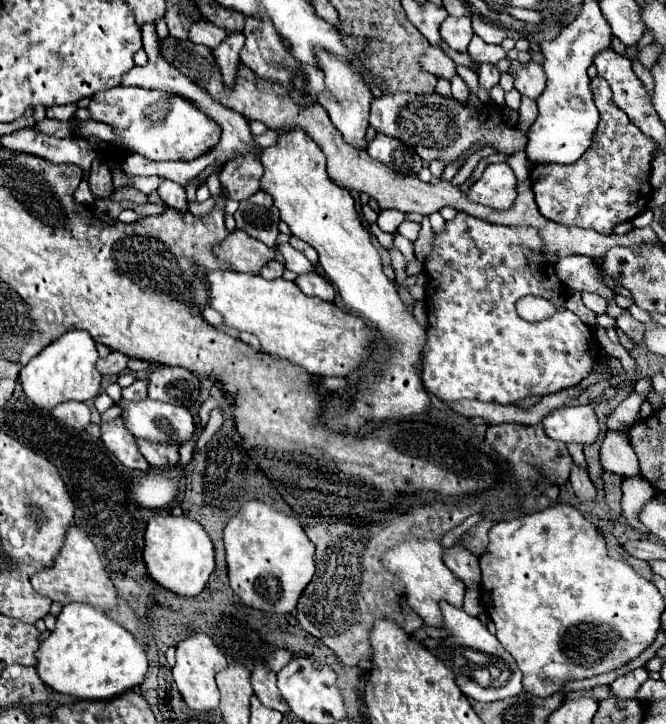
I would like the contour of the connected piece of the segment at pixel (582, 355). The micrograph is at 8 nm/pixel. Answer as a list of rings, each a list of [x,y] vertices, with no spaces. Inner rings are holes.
[[[459,212],[455,220],[447,222],[447,230],[435,236],[433,254],[425,262],[425,272],[429,276],[425,296],[429,310],[429,338],[423,362],[425,388],[447,404],[459,400],[517,404],[535,394],[545,396],[575,386],[589,376],[601,348],[595,340],[593,328],[585,326],[575,312],[565,308],[567,292],[555,274],[555,264],[555,256],[547,256],[541,250],[541,240],[535,228],[497,226],[471,218],[465,212]],[[527,294],[553,302],[557,312],[541,322],[523,320],[515,310],[515,302]]]

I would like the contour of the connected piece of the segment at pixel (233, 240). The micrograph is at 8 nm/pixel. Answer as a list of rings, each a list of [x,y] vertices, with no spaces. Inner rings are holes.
[[[237,228],[229,232],[223,242],[213,246],[213,254],[235,270],[259,272],[267,260],[273,260],[275,250],[263,246],[259,240]]]

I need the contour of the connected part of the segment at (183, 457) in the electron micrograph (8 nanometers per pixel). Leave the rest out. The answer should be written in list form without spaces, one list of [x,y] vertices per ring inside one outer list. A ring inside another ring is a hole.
[[[197,423],[196,430],[192,439],[179,448],[179,455],[180,455],[179,464],[182,470],[184,470],[185,466],[190,462],[193,456],[194,446],[201,433],[202,433],[202,425],[201,423]]]

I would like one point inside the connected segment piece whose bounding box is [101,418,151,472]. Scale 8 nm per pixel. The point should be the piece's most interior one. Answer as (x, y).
(115, 436)

